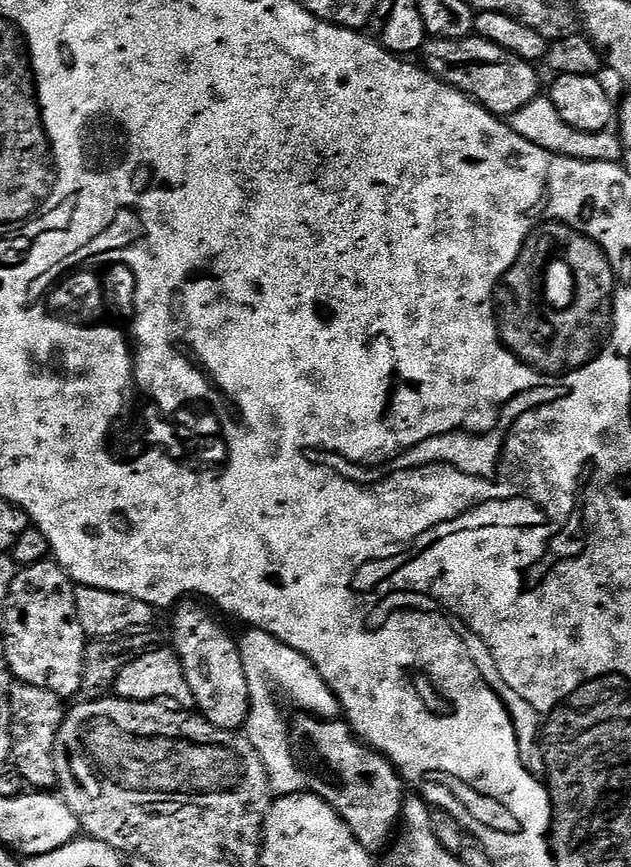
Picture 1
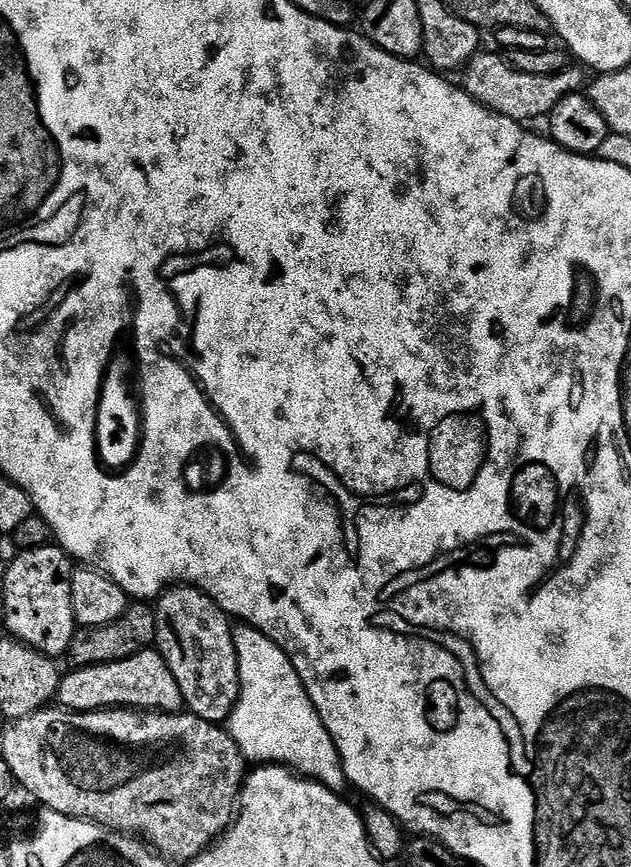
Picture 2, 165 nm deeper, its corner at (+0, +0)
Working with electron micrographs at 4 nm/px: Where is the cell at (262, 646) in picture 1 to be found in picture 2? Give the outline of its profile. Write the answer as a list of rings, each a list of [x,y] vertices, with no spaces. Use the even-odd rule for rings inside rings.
[[[251,626],[233,627],[232,637],[240,667],[240,697],[236,703],[236,709],[226,721],[226,730],[240,747],[245,761],[256,766],[283,766],[301,777],[325,784],[332,792],[343,793],[348,779],[344,773],[340,755],[334,746],[332,735],[326,730],[287,652],[283,652],[270,637]]]

